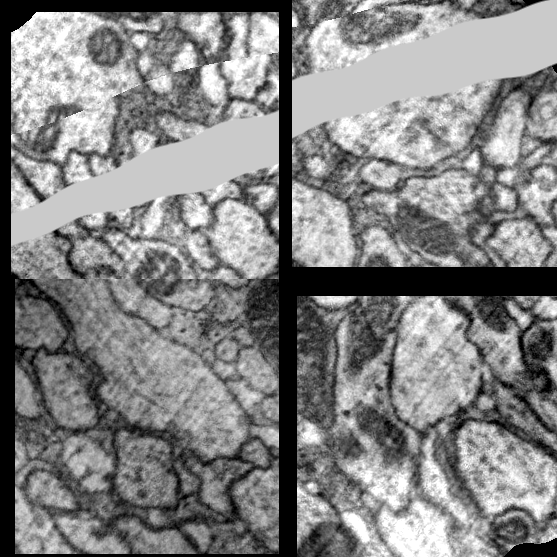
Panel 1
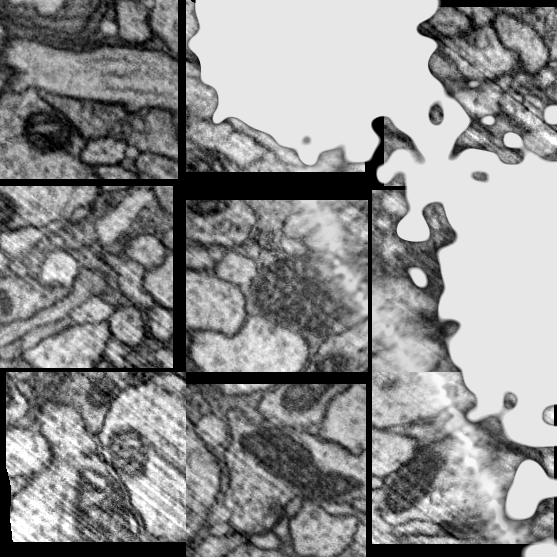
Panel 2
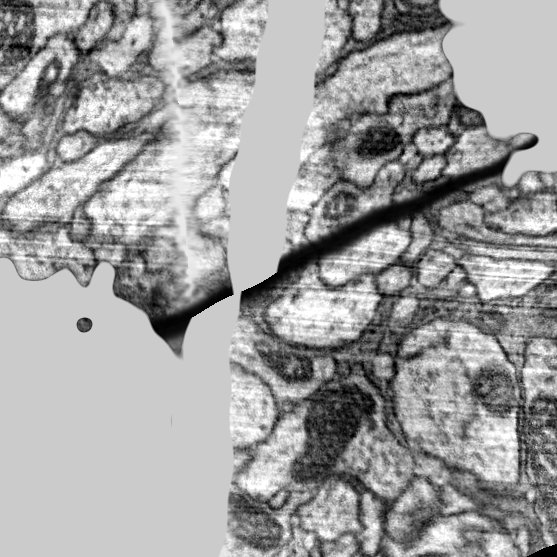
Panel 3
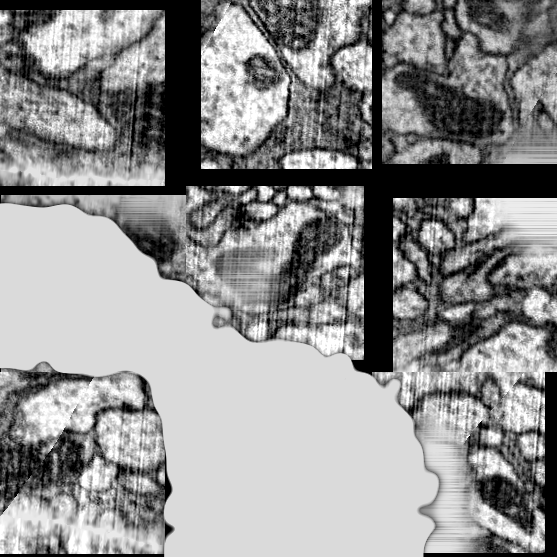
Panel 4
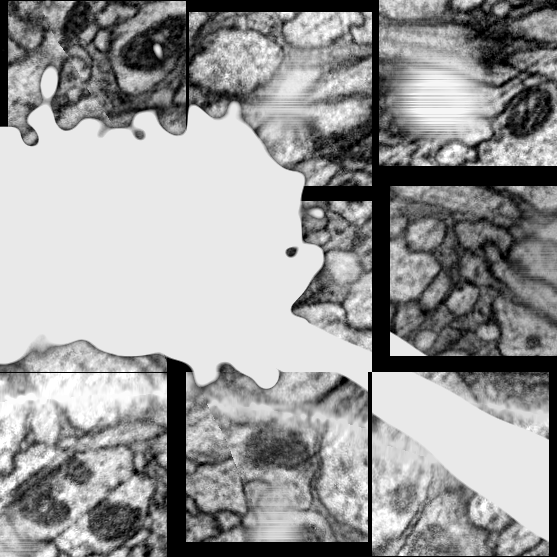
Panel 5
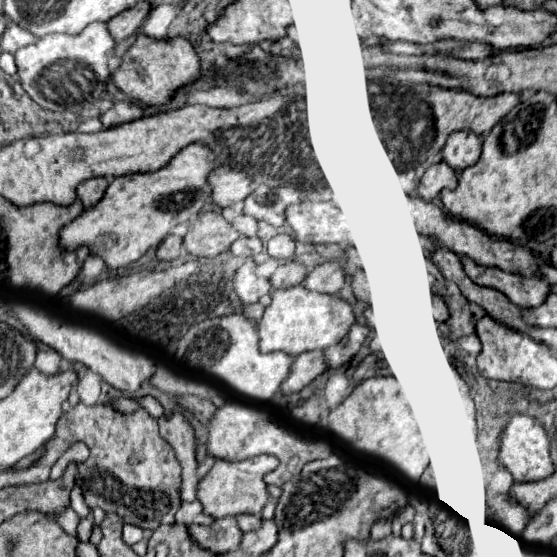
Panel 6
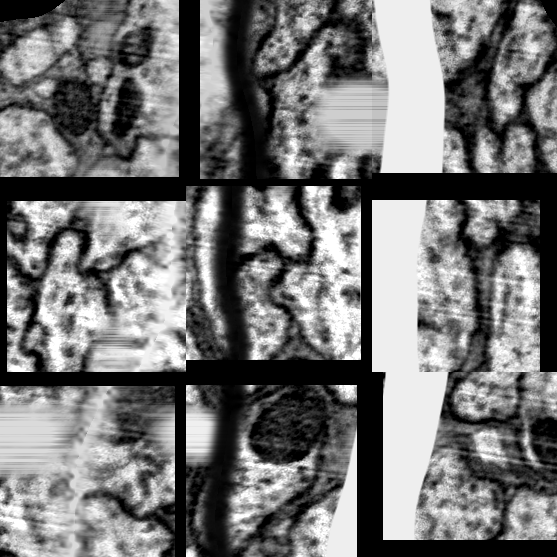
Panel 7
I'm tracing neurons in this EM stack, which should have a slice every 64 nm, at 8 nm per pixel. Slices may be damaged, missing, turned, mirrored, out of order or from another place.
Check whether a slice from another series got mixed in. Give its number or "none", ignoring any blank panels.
7

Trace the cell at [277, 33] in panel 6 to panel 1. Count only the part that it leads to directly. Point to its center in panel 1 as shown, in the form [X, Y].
[66, 382]

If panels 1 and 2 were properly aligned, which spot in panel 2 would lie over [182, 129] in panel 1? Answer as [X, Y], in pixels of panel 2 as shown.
[110, 267]

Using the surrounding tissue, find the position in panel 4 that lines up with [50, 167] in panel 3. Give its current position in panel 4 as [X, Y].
[501, 429]

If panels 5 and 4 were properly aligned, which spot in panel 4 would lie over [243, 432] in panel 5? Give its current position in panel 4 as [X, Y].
[438, 129]

